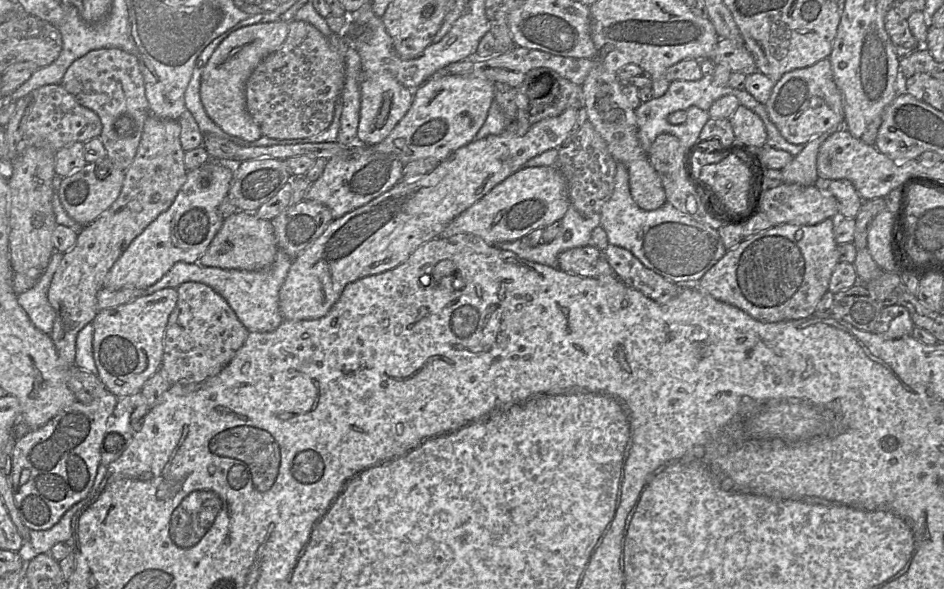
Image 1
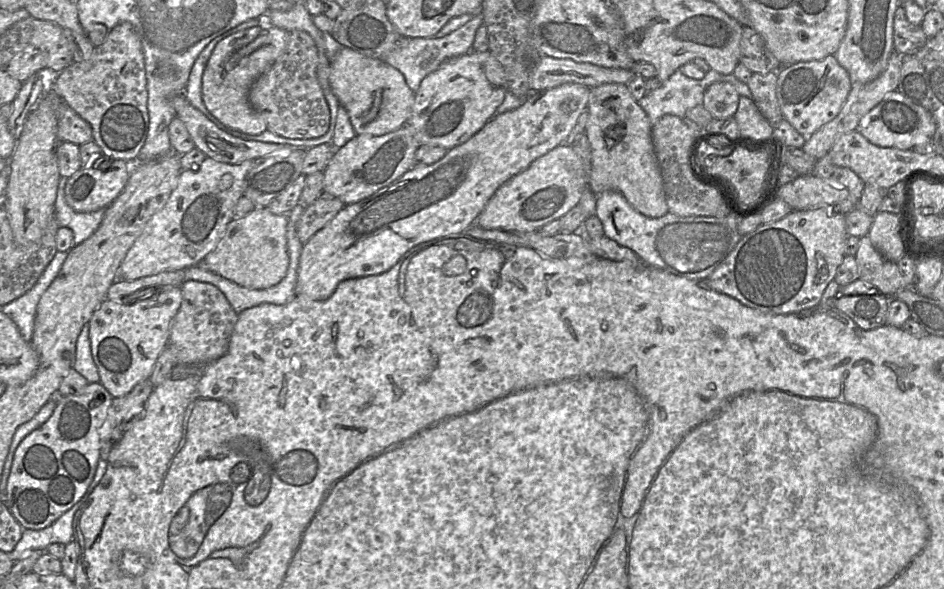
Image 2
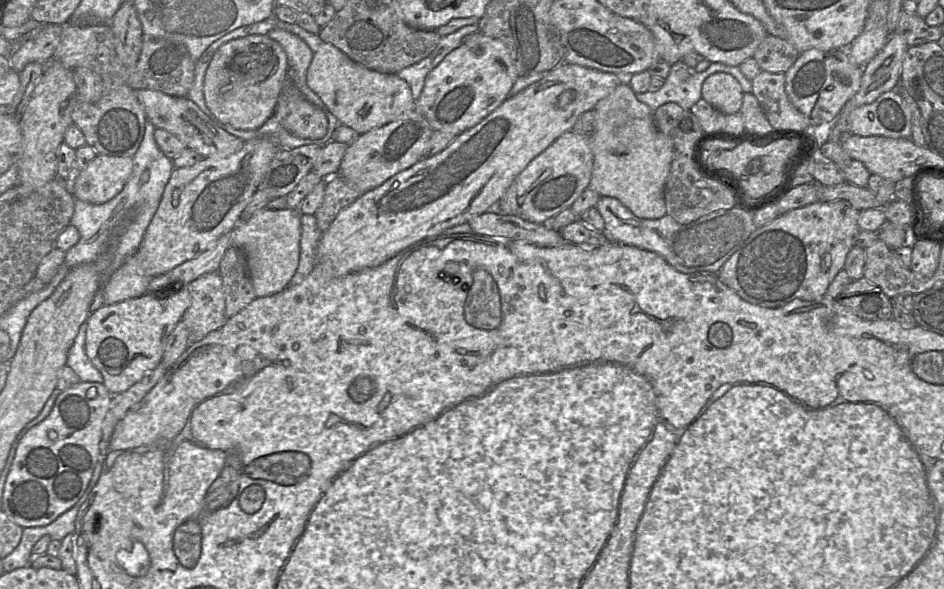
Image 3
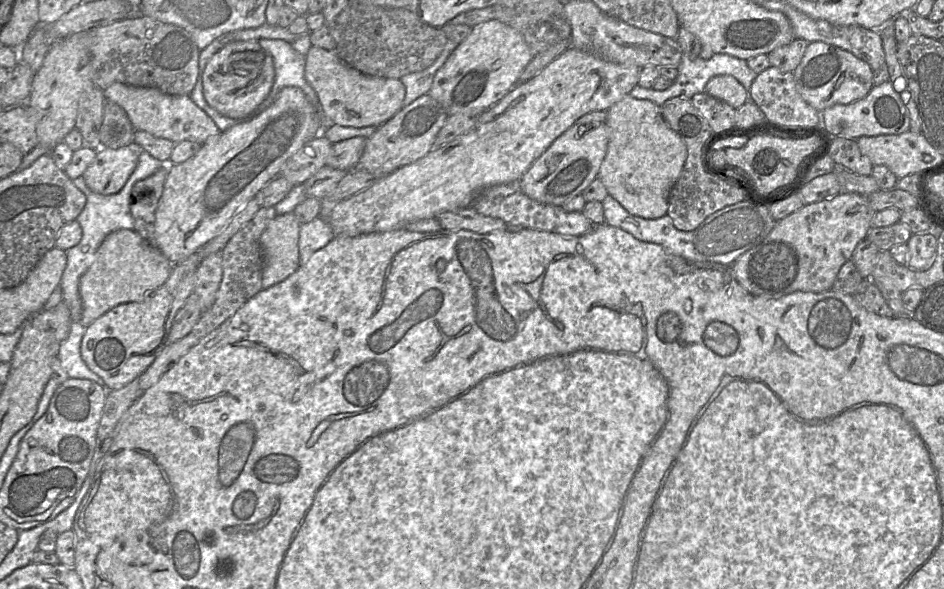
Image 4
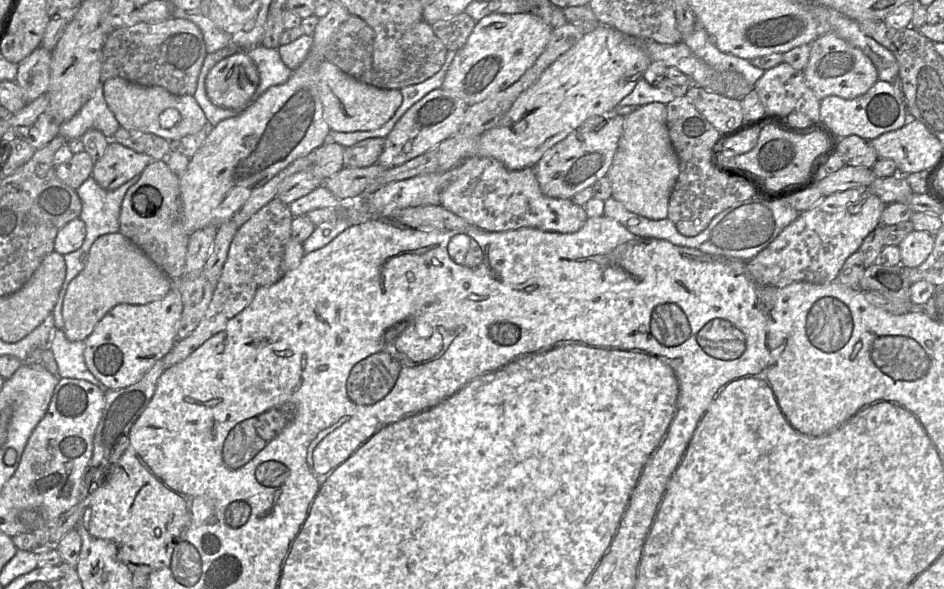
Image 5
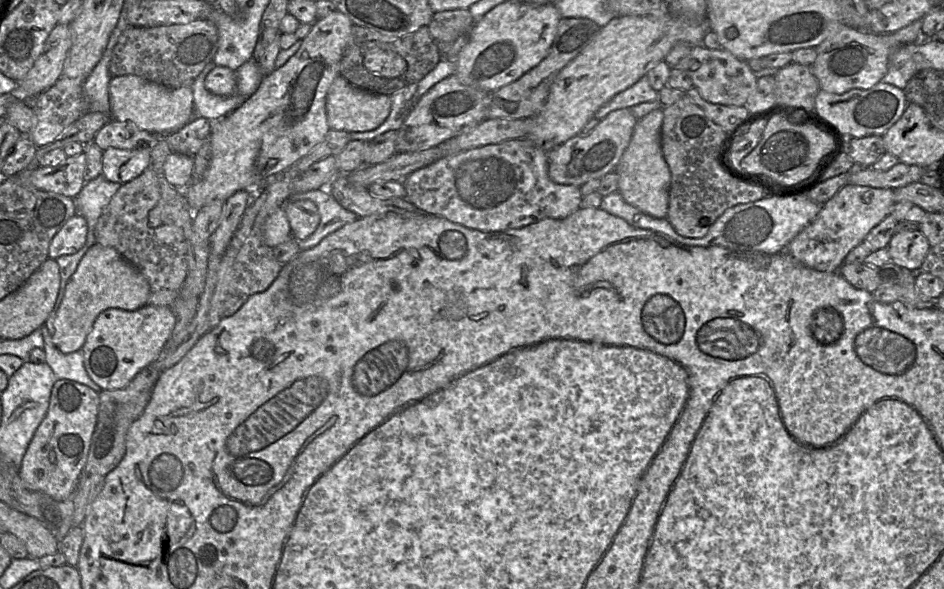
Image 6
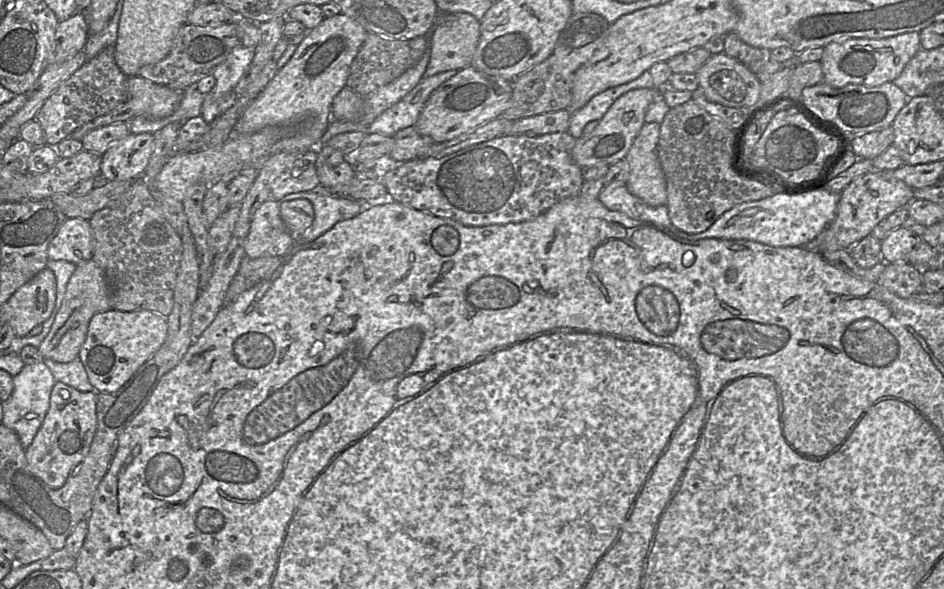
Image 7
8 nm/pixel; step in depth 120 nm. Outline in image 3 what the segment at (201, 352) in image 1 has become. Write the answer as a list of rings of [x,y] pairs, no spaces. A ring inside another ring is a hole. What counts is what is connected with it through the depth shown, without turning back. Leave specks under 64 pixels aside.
[[[218,272],[206,273],[187,285],[190,305],[181,321],[189,331],[189,341],[197,341],[219,329],[227,320],[222,279]]]

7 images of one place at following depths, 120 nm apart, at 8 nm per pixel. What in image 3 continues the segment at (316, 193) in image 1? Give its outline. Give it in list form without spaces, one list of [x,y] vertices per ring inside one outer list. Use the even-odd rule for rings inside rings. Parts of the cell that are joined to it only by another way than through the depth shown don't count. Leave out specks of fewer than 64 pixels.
[[[414,108],[397,120],[360,134],[348,144],[338,175],[360,193],[373,189],[422,159],[433,131],[426,118]]]

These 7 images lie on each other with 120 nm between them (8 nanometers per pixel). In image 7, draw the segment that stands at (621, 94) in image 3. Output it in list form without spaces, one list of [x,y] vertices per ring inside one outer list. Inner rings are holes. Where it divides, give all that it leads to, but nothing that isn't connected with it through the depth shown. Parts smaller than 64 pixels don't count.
[[[645,122],[624,157],[629,165],[628,190],[653,207],[667,201],[666,179],[657,153],[659,133],[659,123]]]

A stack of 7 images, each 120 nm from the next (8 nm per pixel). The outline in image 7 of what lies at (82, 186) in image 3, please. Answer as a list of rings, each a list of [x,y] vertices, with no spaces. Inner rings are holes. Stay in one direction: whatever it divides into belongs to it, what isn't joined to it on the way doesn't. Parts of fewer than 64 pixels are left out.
[[[130,133],[109,146],[102,155],[101,175],[108,181],[134,180],[145,173],[154,148],[155,135],[152,133]]]

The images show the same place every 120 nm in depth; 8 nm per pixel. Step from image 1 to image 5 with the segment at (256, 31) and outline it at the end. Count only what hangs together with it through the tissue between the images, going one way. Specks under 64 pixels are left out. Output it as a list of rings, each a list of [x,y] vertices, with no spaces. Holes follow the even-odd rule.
[[[239,50],[211,68],[205,88],[208,98],[216,106],[244,109],[251,102],[258,82],[258,70],[248,51]]]

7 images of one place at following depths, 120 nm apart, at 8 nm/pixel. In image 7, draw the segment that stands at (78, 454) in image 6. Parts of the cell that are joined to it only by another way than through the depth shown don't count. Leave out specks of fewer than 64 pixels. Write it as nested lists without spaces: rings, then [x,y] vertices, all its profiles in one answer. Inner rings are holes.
[[[57,381],[50,396],[50,407],[34,440],[26,449],[30,470],[53,489],[62,487],[87,456],[97,430],[97,394],[83,392]]]

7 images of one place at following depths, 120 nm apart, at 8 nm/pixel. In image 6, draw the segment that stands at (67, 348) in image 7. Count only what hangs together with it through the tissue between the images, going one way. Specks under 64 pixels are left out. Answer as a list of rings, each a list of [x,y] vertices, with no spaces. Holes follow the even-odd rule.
[[[93,244],[69,279],[54,321],[53,343],[64,354],[82,349],[98,315],[108,308],[137,310],[147,305],[150,285],[145,276],[114,248]]]

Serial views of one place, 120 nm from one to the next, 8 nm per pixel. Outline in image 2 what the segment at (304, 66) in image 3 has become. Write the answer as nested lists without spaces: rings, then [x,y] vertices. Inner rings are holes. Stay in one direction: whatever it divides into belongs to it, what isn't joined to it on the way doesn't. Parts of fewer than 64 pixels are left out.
[[[297,2],[288,11],[280,12],[271,10],[269,17],[275,27],[291,32],[293,30],[305,31],[314,39],[318,54],[324,53],[323,32],[313,22],[313,16],[305,6],[305,2]]]

